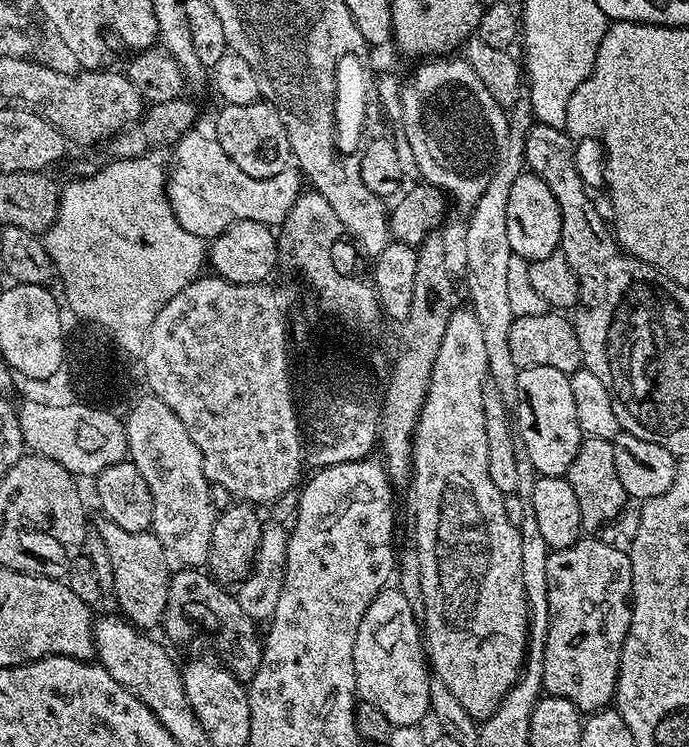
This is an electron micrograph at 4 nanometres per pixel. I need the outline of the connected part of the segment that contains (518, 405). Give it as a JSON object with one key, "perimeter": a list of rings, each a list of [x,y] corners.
{"perimeter":[[[530,366],[519,369],[517,374],[514,428],[540,476],[567,477],[570,462],[578,454],[582,433],[568,378],[569,373],[554,370],[554,366]]]}

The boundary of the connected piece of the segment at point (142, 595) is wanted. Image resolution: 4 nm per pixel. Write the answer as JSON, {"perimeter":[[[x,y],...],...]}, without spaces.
{"perimeter":[[[103,518],[97,519],[94,527],[102,534],[103,541],[110,550],[111,565],[114,566],[114,604],[115,607],[120,607],[119,615],[134,628],[159,629],[166,610],[170,579],[169,557],[166,555],[162,542],[157,536],[152,535],[151,531],[122,530],[122,526],[114,526],[114,522]]]}

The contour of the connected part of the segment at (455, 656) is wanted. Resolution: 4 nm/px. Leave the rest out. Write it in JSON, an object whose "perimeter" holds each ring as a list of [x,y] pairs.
{"perimeter":[[[468,306],[457,307],[446,322],[445,333],[442,334],[441,345],[434,358],[434,366],[430,374],[430,382],[426,390],[424,405],[420,416],[416,419],[416,443],[412,454],[412,508],[416,511],[416,556],[420,559],[420,600],[424,603],[422,612],[422,639],[426,649],[426,660],[434,673],[435,679],[441,680],[446,689],[458,698],[458,702],[466,710],[466,714],[477,722],[491,718],[494,710],[502,702],[502,698],[514,686],[524,667],[526,645],[528,643],[528,606],[524,602],[524,587],[522,586],[522,538],[519,528],[515,528],[506,518],[504,505],[505,493],[494,486],[490,478],[490,458],[486,446],[486,414],[482,414],[482,386],[488,376],[485,340],[482,339],[481,327]]]}

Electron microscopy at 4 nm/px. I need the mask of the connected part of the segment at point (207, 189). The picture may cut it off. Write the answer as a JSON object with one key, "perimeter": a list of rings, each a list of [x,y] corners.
{"perimeter":[[[193,130],[175,141],[172,150],[172,169],[166,172],[168,201],[182,228],[205,242],[237,220],[279,226],[300,197],[302,176],[295,167],[289,166],[270,178],[250,178],[222,150],[215,135],[203,136],[200,130]]]}

